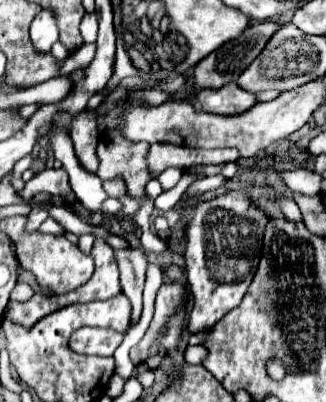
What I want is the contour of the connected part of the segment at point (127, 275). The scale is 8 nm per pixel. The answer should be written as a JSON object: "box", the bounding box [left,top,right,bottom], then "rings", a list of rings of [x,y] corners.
{"box":[115,248,149,324],"rings":[[[121,248],[115,250],[117,266],[121,272],[121,288],[123,294],[129,296],[133,304],[133,322],[135,324],[141,316],[141,294],[143,294],[143,282],[145,282],[145,268],[149,264],[145,252],[139,248]]]}

